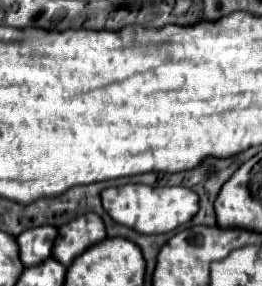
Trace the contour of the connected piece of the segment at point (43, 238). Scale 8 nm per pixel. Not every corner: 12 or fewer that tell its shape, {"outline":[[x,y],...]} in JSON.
{"outline":[[37,226],[19,234],[23,266],[51,256],[57,228]]}

